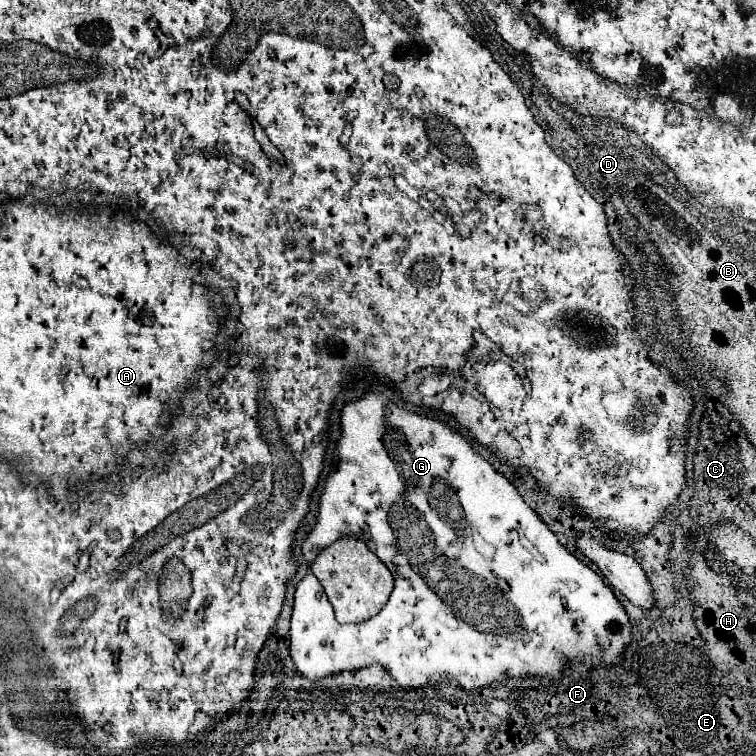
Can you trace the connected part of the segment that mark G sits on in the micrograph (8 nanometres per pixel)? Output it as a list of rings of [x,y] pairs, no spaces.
[[[372,392],[356,402],[348,402],[342,410],[342,436],[338,440],[336,450],[338,470],[330,472],[326,480],[326,488],[320,498],[320,514],[316,528],[310,532],[306,542],[302,544],[302,554],[306,560],[316,560],[318,552],[324,550],[328,544],[336,542],[340,536],[356,536],[358,540],[364,540],[368,550],[376,552],[376,556],[390,568],[394,574],[396,586],[388,600],[388,604],[382,608],[382,612],[374,618],[370,618],[364,624],[338,624],[334,618],[332,604],[328,602],[328,596],[320,582],[314,578],[314,574],[306,574],[306,578],[298,584],[294,594],[294,614],[292,614],[292,628],[290,628],[290,654],[294,660],[296,670],[306,676],[308,680],[322,680],[332,674],[340,674],[344,670],[362,670],[372,664],[382,664],[390,678],[396,682],[402,690],[420,690],[424,686],[438,688],[444,682],[454,682],[458,688],[462,688],[468,694],[474,694],[490,684],[500,684],[508,678],[528,678],[538,676],[542,678],[542,684],[552,684],[564,676],[566,664],[572,660],[582,662],[586,668],[596,666],[612,666],[620,664],[624,658],[624,652],[628,644],[632,642],[632,624],[624,610],[624,606],[616,600],[612,588],[604,584],[604,580],[590,570],[584,562],[580,562],[576,556],[572,556],[556,538],[556,534],[538,518],[538,514],[522,500],[518,490],[502,476],[498,474],[484,458],[480,458],[470,442],[466,442],[456,430],[446,426],[440,420],[432,420],[428,416],[420,416],[414,412],[400,410],[390,400],[382,398],[380,394]]]

